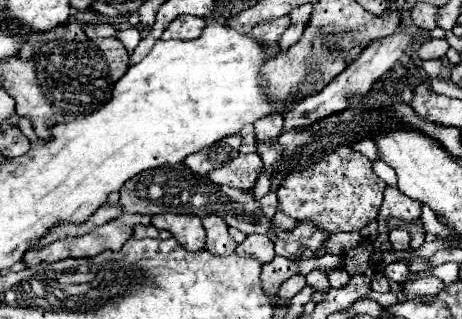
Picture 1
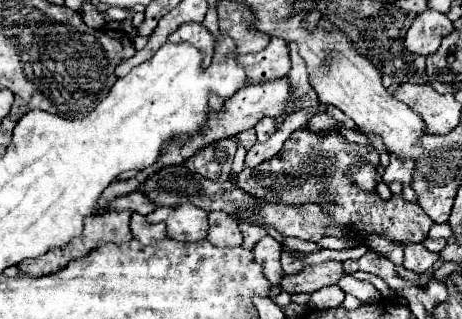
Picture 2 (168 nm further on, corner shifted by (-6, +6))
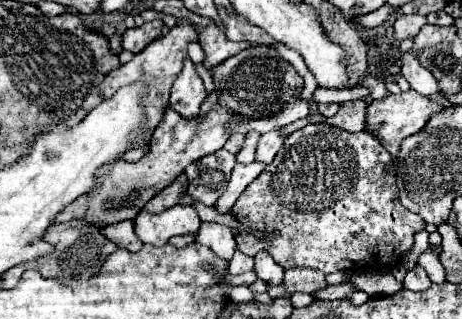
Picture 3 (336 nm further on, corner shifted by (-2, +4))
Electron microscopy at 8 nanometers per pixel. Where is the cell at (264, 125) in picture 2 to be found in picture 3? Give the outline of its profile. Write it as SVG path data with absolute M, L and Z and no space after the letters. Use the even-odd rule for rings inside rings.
M250 131L250 133L246 135L242 149L236 153L236 161L238 161L238 163L248 165L248 163L254 161L254 151L256 151L258 139L260 139L260 133L256 133L256 131Z

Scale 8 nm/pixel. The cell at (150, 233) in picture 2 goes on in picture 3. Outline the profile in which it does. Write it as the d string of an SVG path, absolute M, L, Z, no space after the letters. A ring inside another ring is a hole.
M122 221L122 223L116 223L116 225L102 227L102 235L108 237L112 243L116 243L120 249L126 249L126 251L132 251L132 253L142 249L142 241L136 237L132 221Z

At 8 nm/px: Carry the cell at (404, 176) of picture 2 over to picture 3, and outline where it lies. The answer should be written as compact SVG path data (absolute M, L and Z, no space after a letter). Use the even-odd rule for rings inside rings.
M408 89L404 93L386 95L384 99L372 101L366 109L366 129L376 135L376 139L390 151L392 157L396 157L400 141L418 133L424 127L426 119L430 119L430 115L434 115L438 111L442 111L442 107L438 103L432 103L428 97L416 93L414 89Z

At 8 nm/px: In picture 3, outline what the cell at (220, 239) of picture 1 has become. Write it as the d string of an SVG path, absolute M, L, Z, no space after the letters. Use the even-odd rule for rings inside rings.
M202 223L196 241L210 247L214 251L214 255L218 255L224 261L230 261L234 251L236 251L236 243L234 243L234 235L230 231L230 227L226 225L218 225L218 223Z

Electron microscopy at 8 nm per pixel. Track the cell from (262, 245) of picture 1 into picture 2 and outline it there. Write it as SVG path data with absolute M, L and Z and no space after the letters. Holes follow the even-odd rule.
M266 235L262 237L256 245L254 245L254 259L264 267L264 273L266 273L266 279L274 285L274 283L280 283L282 279L282 267L280 267L280 251L282 251L282 245Z

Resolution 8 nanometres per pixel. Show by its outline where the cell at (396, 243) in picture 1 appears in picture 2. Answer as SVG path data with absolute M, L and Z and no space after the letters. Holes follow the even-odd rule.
M404 241L404 267L416 273L424 273L432 267L434 261L440 259L438 253L428 251L422 243L412 243L412 241Z

